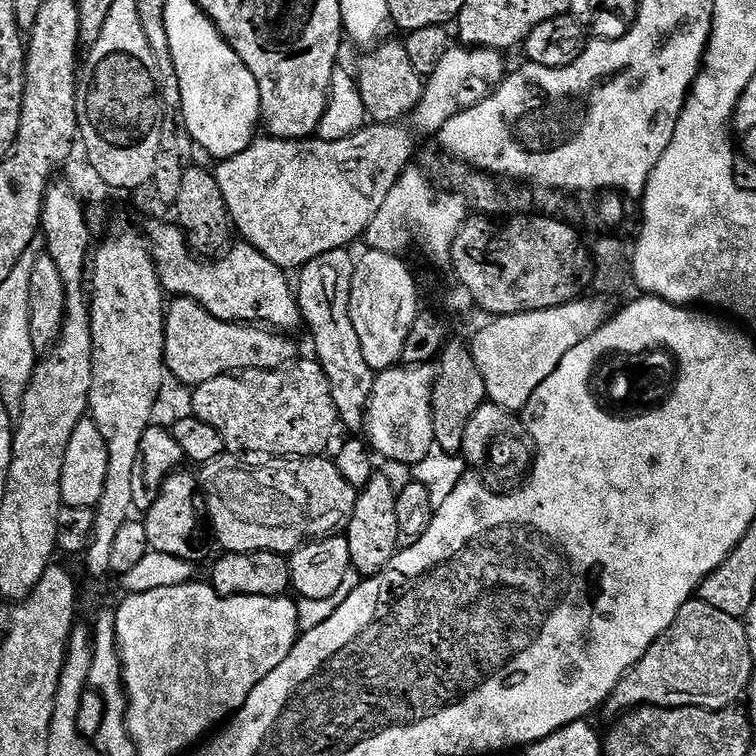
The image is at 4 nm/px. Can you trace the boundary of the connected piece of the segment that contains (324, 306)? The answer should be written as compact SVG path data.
M339 248L322 254L299 269L300 284L295 285L296 303L300 305L303 323L312 331L312 344L316 347L315 359L320 361L322 370L330 382L330 394L336 403L339 423L349 428L349 433L365 427L368 403L374 390L377 373L366 362L362 354L362 342L358 342L358 330L350 318L350 294L356 260L351 251Z

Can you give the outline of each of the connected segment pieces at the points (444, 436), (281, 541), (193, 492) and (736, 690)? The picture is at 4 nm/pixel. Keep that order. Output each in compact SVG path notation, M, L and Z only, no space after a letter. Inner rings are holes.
M445 343L436 368L436 381L432 387L432 425L434 426L434 442L448 452L459 453L464 447L466 426L470 426L470 418L488 400L486 382L482 378L482 370L478 370L478 362L474 362L472 349L467 343Z
M225 454L219 456L214 462L203 465L202 471L199 473L198 480L202 485L202 500L208 503L208 512L206 508L206 516L212 519L212 528L210 524L210 532L216 535L218 543L224 547L225 553L230 552L279 552L281 554L291 554L296 549L301 548L303 544L309 540L319 540L325 536L331 536L339 533L341 529L347 525L350 517L354 514L354 506L356 505L356 497L358 489L350 486L350 482L346 482L346 478L342 478L342 474L338 470L335 459L328 458L324 460L323 455L309 456L307 458L276 458L271 462L260 462L264 464L243 464L241 457L236 454Z
M175 470L170 472L165 478L165 482L161 487L157 500L150 506L148 512L143 513L142 519L146 526L146 538L151 551L161 552L162 554L170 554L174 558L182 558L193 562L199 561L199 556L204 552L204 532L206 536L206 528L200 525L200 516L202 520L202 512L196 509L196 500L198 504L198 480L195 475L191 476L183 470Z
M693 598L678 610L678 618L664 633L646 650L646 654L627 672L612 691L606 705L607 711L623 714L633 708L646 704L658 704L661 708L731 708L736 700L745 695L748 683L754 674L754 657L750 654L750 642L746 642L746 630L743 619L722 614L722 610L714 610L706 601Z

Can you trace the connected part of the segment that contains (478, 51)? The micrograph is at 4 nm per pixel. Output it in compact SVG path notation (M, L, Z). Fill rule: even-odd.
M467 46L449 47L438 62L438 70L426 77L424 93L414 113L414 121L424 132L439 134L442 126L459 112L465 112L477 97L483 98L503 82L506 69L499 51L494 48L469 48Z

